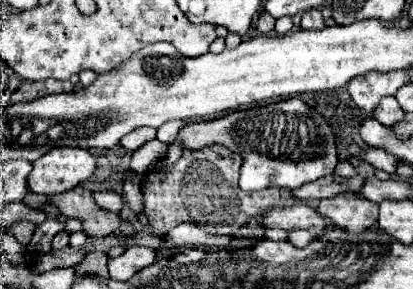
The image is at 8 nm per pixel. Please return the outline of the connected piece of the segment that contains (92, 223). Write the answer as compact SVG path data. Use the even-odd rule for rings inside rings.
M76 186L74 190L68 190L64 194L52 196L56 208L66 216L66 218L78 218L84 222L84 232L88 236L112 236L120 234L122 218L120 214L112 214L102 210L96 202L90 190Z

